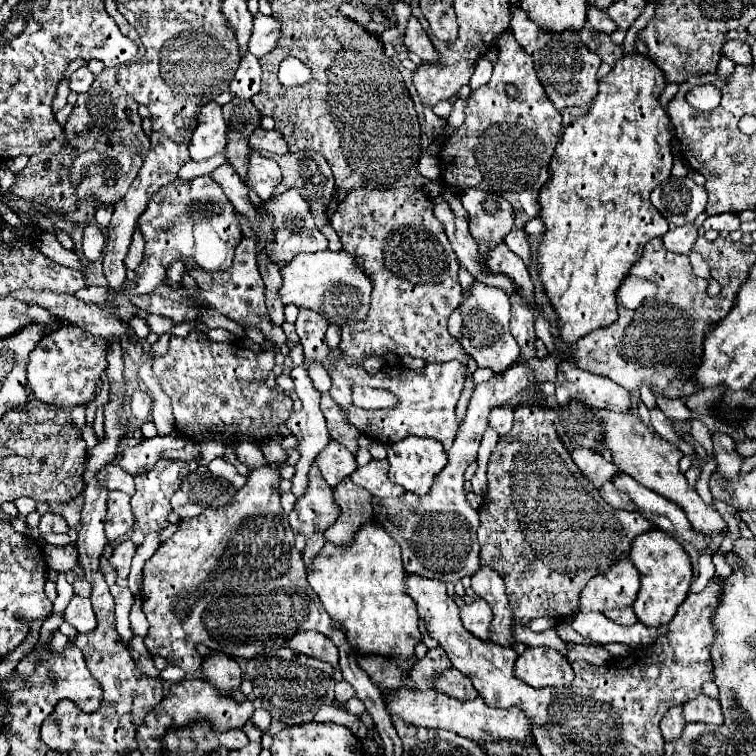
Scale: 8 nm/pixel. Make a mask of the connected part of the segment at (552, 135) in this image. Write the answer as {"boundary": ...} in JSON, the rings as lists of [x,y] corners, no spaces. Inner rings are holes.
{"boundary":[[[504,32],[498,38],[498,60],[494,62],[492,78],[486,86],[474,90],[464,108],[466,120],[446,138],[438,160],[442,182],[452,192],[462,194],[468,188],[492,190],[508,200],[516,212],[514,226],[506,236],[506,246],[530,262],[530,242],[522,226],[538,216],[538,192],[548,180],[548,164],[554,156],[562,116],[550,104],[530,56],[520,48],[512,34]],[[506,86],[516,86],[516,98],[506,94]]]}

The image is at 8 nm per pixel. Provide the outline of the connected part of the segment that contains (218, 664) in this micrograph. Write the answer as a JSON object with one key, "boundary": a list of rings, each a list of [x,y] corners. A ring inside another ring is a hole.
{"boundary":[[[210,654],[204,658],[204,680],[208,680],[210,684],[214,684],[216,688],[220,688],[224,694],[230,694],[232,688],[238,688],[242,682],[242,670],[240,666],[224,654]],[[226,676],[236,676],[234,680],[228,680]]]}

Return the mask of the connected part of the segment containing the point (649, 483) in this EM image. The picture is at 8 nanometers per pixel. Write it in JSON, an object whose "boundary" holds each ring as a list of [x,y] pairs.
{"boundary":[[[596,410],[596,416],[604,420],[604,446],[610,450],[614,464],[620,468],[620,472],[626,472],[636,482],[646,486],[648,490],[654,490],[656,494],[664,496],[666,500],[680,506],[692,526],[692,530],[714,536],[714,534],[728,534],[728,524],[724,518],[708,504],[702,502],[702,498],[692,490],[688,484],[684,472],[680,470],[678,462],[684,456],[674,444],[662,440],[658,434],[648,432],[648,428],[642,424],[638,414],[634,410],[630,412],[606,412]]]}

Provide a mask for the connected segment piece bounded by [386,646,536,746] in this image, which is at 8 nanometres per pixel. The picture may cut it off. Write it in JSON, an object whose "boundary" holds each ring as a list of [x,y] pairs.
{"boundary":[[[442,646],[428,650],[426,656],[422,660],[418,660],[414,664],[414,668],[410,670],[410,676],[414,676],[414,680],[418,680],[418,686],[420,686],[418,692],[398,692],[398,696],[394,696],[394,700],[386,700],[386,708],[390,710],[390,714],[402,716],[402,720],[406,720],[410,724],[452,730],[478,744],[510,740],[510,742],[520,742],[526,746],[536,746],[536,740],[532,734],[532,720],[526,718],[526,714],[520,708],[500,710],[500,708],[486,706],[480,696],[478,696],[478,700],[472,700],[472,702],[458,702],[458,700],[448,700],[448,696],[442,696],[442,692],[434,692],[430,688],[430,676],[434,676],[434,672],[444,672],[450,666],[452,664]]]}

